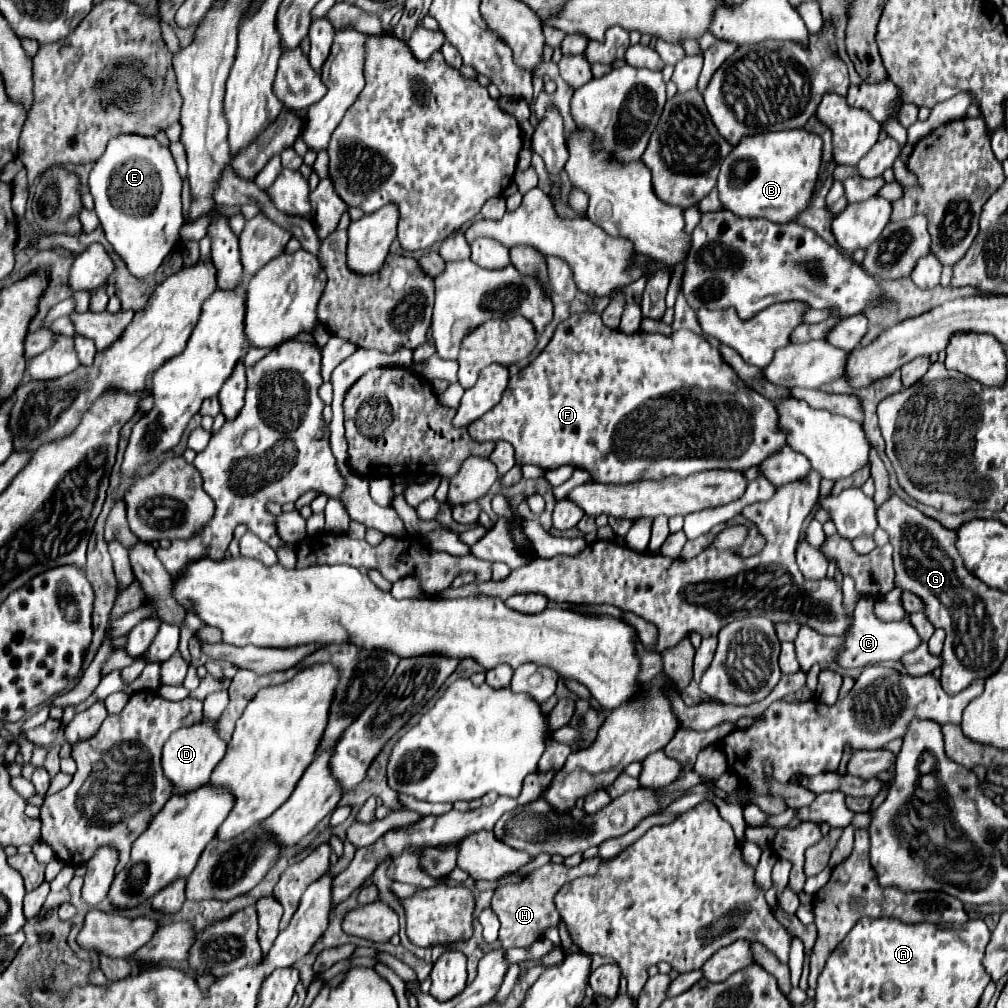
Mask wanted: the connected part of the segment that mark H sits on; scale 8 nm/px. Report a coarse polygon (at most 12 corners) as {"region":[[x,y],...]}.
{"region":[[600,860],[546,864],[498,888],[502,948],[530,946],[560,924],[554,894]]}

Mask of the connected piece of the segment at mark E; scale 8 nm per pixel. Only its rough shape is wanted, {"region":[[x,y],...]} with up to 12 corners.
{"region":[[120,134],[88,180],[138,278],[180,242],[182,178],[154,138]]}

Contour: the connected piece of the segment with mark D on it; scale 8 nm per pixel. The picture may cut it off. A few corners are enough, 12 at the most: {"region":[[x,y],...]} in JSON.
{"region":[[218,720],[172,732],[162,766],[174,794],[206,784],[226,754]]}

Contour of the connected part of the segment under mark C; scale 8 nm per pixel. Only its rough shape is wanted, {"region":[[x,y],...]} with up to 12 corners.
{"region":[[860,596],[836,662],[898,660],[920,636],[908,620],[882,622]]}

